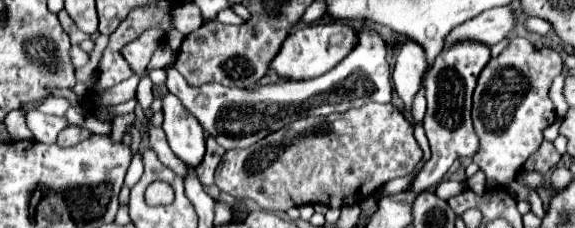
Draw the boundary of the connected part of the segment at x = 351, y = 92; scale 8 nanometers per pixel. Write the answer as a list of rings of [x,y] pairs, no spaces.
[[[359,29],[357,45],[353,51],[331,71],[321,77],[303,83],[273,83],[253,89],[223,87],[219,83],[205,83],[193,87],[177,69],[167,69],[167,89],[177,95],[183,107],[201,123],[207,135],[211,135],[221,147],[251,147],[259,139],[289,125],[295,119],[307,115],[331,115],[345,113],[365,103],[389,103],[391,101],[391,67],[387,63],[387,45],[375,29]]]

